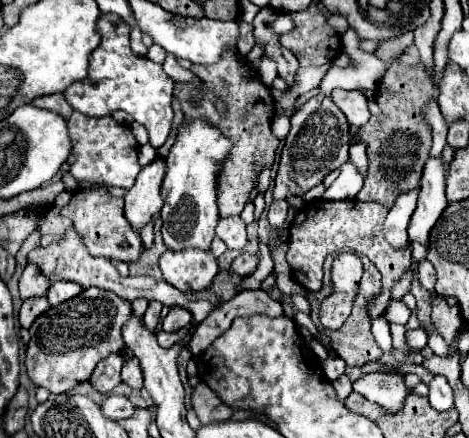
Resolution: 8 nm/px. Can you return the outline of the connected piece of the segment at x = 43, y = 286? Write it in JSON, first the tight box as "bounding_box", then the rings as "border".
{"bounding_box":[20,264,50,300],"border":[[[28,264],[22,272],[22,280],[20,280],[20,298],[28,300],[34,296],[46,296],[50,288],[50,280],[46,276],[42,276],[32,264]]]}

